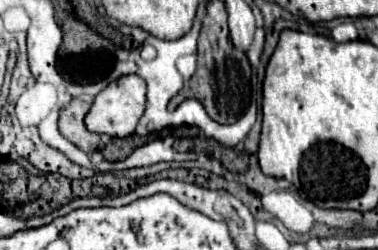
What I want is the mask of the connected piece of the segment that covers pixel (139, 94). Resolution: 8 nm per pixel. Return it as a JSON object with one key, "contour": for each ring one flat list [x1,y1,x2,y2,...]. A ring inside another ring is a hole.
{"contour":[[128,74,122,76,116,82,110,82,94,100,90,112,86,114,86,128,96,134,108,134,114,138,126,138,134,134,134,128,144,114,144,104,146,104,146,82,136,76]]}

